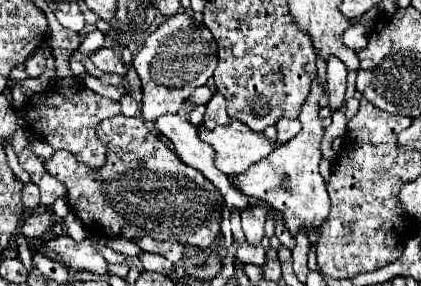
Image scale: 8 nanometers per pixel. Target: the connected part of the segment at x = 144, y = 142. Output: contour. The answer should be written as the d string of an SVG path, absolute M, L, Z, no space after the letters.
M120 114L110 118L110 120L102 120L102 122L98 124L98 138L102 138L102 142L104 142L106 148L108 148L108 152L106 152L106 162L104 162L104 166L100 166L100 168L90 168L90 166L86 166L84 162L78 162L78 158L74 158L74 154L70 154L70 152L66 152L66 150L54 152L54 156L52 156L48 162L44 162L44 168L46 168L56 180L60 180L62 184L66 184L66 188L68 188L68 204L70 204L72 212L82 220L84 228L86 228L90 234L98 234L100 238L122 236L122 238L128 238L128 240L138 240L138 238L150 236L150 238L156 238L156 240L176 240L176 242L180 242L180 244L184 244L184 246L194 246L194 248L198 248L198 250L216 250L216 248L218 248L218 240L220 240L220 236L222 236L222 234L220 234L220 222L222 222L222 206L224 206L224 202L222 202L222 194L218 194L218 190L214 190L214 184L212 184L208 178L204 178L202 174L198 174L198 170L186 166L156 134L152 134L152 132L148 130L148 126L146 126L139 117L126 117Z

